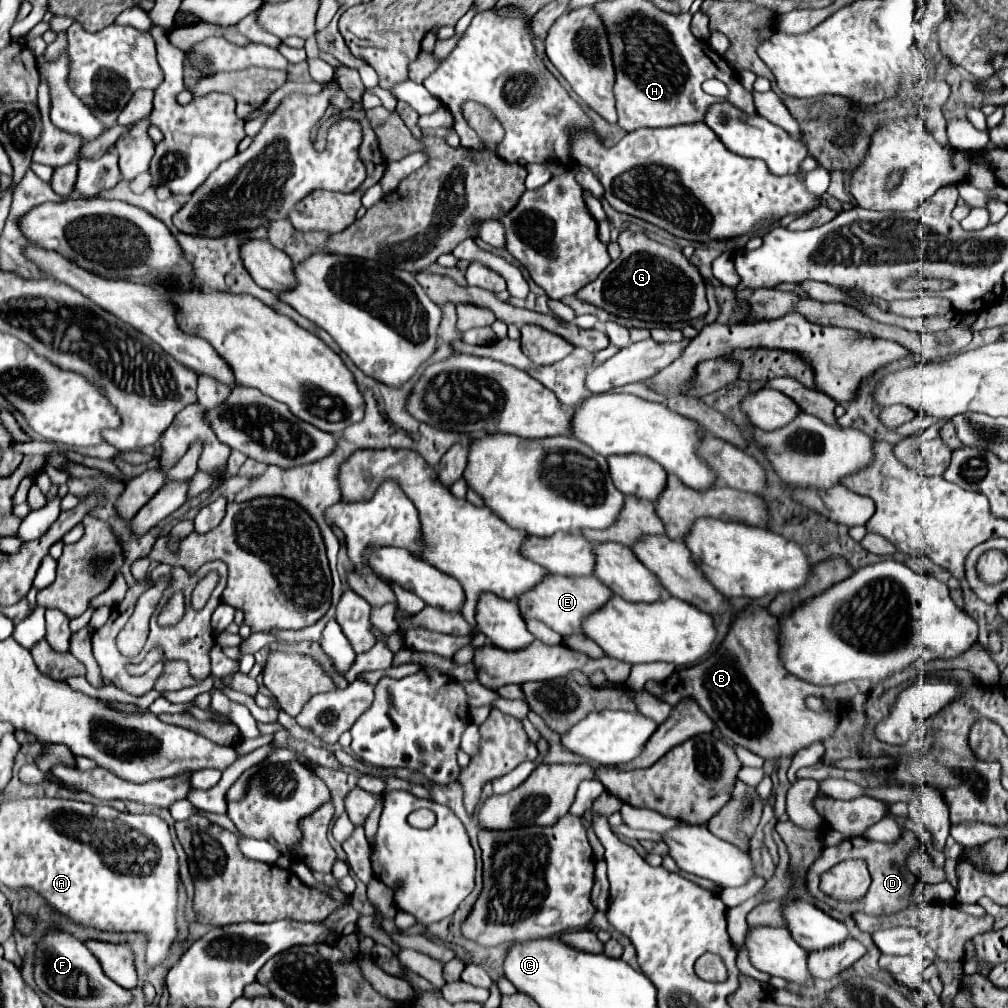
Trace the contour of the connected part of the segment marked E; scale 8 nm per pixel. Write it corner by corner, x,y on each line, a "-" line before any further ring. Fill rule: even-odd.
548,576
548,580
544,580
544,584
540,584
540,588
532,588
532,592
526,592
524,596
520,596
518,606
524,618
536,618
542,620
544,624
548,624
554,632
558,632
560,636
572,636
572,634
584,634
582,630
582,622
586,616
598,612
610,598
614,596
614,592
604,586
596,576
586,576
586,578
564,578
564,576

